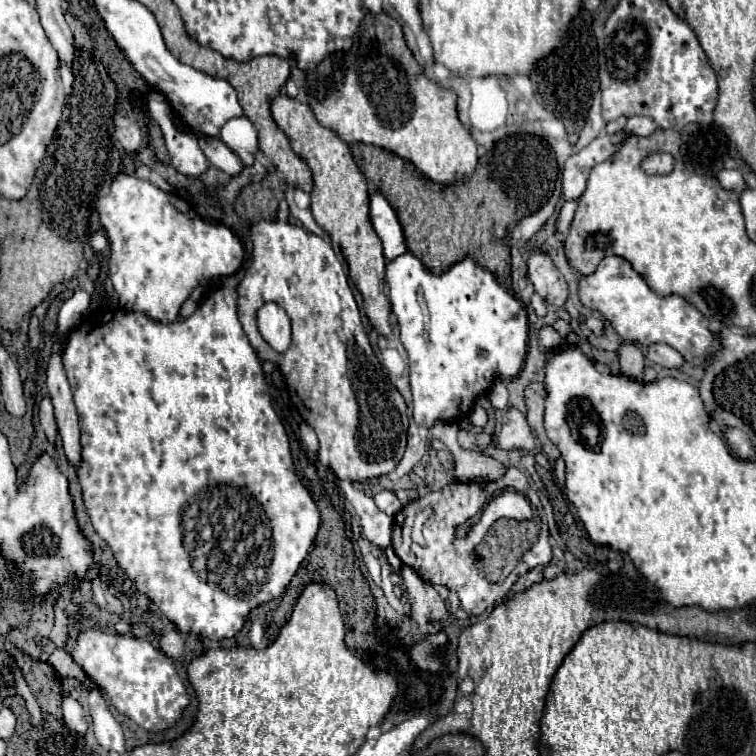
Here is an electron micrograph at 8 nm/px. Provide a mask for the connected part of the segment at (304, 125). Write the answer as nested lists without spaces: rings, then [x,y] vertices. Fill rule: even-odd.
[[[279,95],[273,99],[271,115],[277,127],[289,137],[291,149],[309,165],[313,173],[313,191],[311,191],[311,211],[317,225],[329,233],[331,241],[341,247],[341,253],[349,265],[349,277],[357,285],[363,295],[365,313],[371,325],[379,335],[389,337],[389,313],[391,305],[385,295],[385,257],[379,237],[375,235],[369,221],[369,189],[365,177],[359,173],[349,147],[345,141],[337,137],[331,129],[323,127],[309,105],[291,99],[287,95]]]

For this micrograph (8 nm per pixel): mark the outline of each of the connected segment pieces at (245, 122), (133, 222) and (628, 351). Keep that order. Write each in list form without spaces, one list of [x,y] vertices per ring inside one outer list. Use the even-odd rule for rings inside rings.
[[[247,117],[229,119],[221,129],[221,140],[233,143],[233,151],[245,165],[253,165],[253,157],[259,151],[257,147],[257,131]]]
[[[119,173],[109,193],[97,203],[99,227],[105,229],[111,255],[109,277],[121,307],[171,323],[203,279],[233,275],[245,257],[243,243],[223,223],[205,221],[189,201],[163,193],[149,181]]]
[[[621,343],[617,349],[617,355],[619,355],[619,363],[621,363],[621,373],[635,381],[643,381],[645,357],[639,351],[639,347],[633,343]]]

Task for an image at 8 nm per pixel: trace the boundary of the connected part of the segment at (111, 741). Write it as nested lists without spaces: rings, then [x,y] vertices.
[[[91,689],[87,697],[87,709],[93,719],[95,737],[103,749],[113,749],[117,753],[125,753],[125,737],[119,721],[113,717],[107,699],[99,689]]]

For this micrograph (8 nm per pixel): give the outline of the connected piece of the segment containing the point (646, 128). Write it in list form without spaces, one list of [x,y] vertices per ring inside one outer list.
[[[629,117],[627,125],[625,125],[625,131],[629,135],[635,133],[635,135],[641,135],[641,137],[653,135],[657,129],[659,129],[659,125],[653,119],[647,119],[647,117]]]

